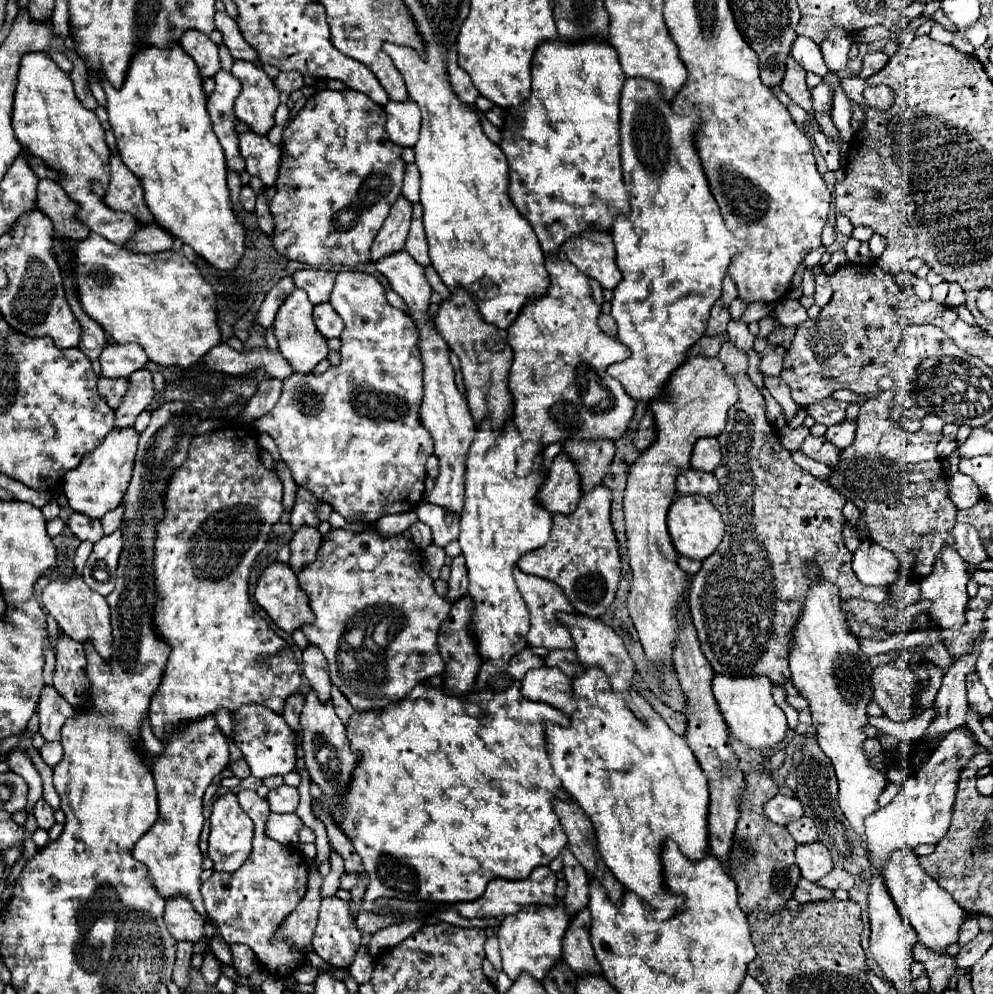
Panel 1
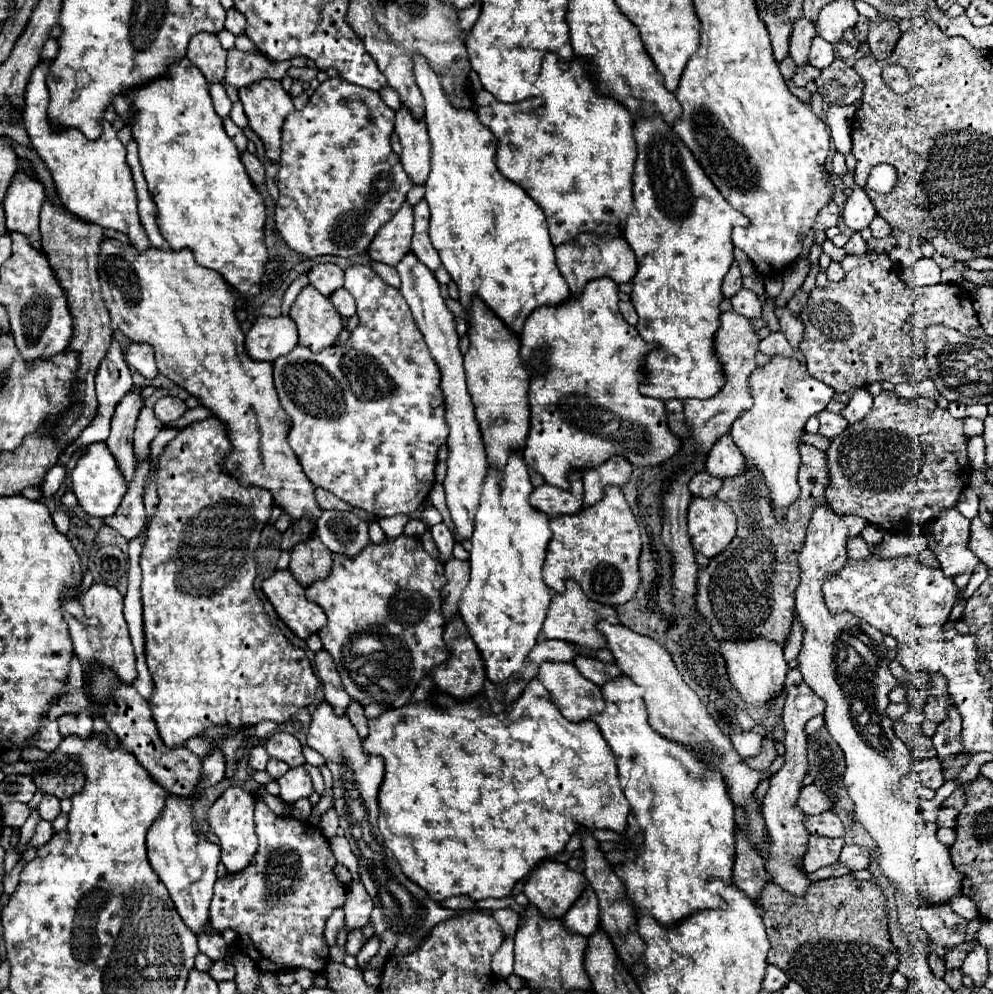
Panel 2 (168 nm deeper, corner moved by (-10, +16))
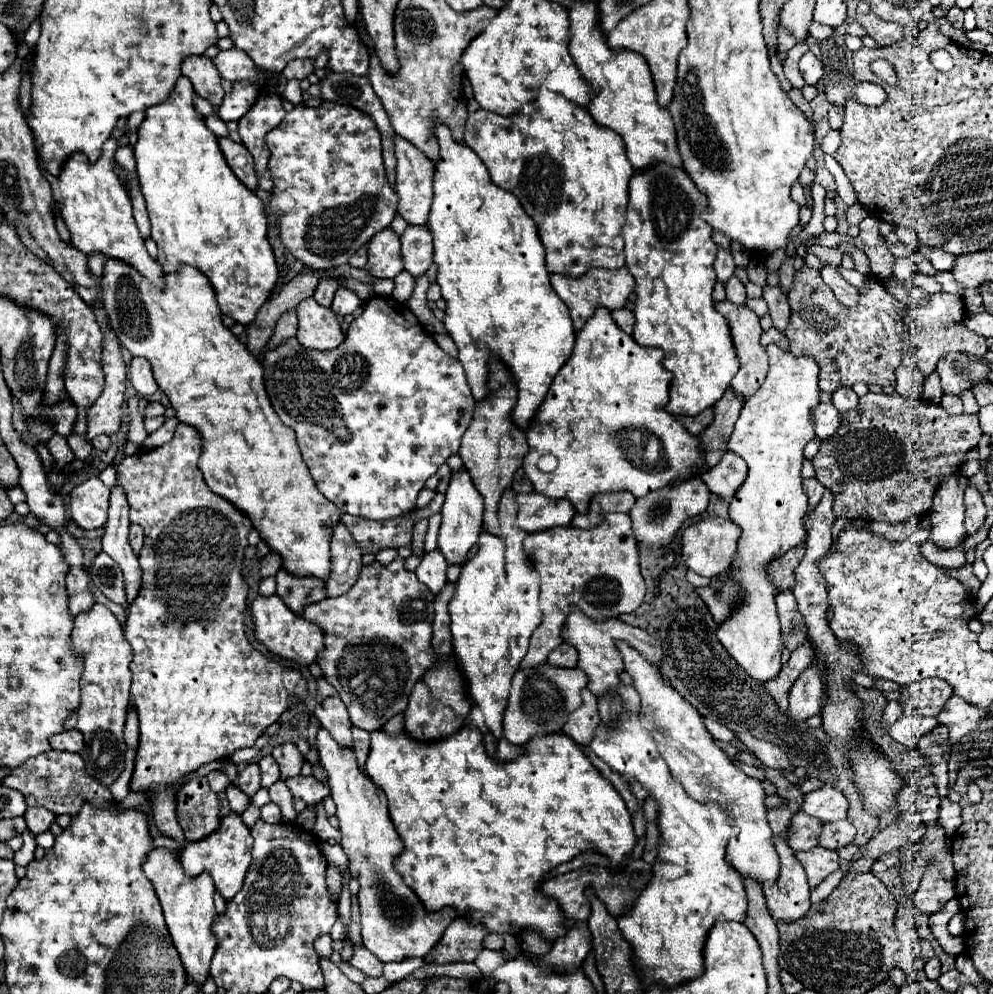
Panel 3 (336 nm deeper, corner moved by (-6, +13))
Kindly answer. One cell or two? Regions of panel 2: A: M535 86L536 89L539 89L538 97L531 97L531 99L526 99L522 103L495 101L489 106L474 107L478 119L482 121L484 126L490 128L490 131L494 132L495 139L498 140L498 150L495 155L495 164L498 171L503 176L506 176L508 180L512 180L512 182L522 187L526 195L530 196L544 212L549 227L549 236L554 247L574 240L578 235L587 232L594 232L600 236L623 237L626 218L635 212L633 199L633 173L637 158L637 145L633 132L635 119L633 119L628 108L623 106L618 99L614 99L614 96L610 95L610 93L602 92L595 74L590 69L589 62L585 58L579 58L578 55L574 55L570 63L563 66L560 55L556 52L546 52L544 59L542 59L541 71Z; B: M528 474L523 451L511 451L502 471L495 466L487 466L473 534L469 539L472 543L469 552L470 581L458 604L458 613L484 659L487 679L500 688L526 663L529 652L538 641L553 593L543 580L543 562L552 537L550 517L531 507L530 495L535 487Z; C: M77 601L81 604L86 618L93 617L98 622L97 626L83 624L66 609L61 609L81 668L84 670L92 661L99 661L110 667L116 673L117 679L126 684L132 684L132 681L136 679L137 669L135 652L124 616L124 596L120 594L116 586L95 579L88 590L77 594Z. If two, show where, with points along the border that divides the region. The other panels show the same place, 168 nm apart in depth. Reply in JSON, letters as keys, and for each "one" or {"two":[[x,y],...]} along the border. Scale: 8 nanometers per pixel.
{"A":"one","B":"one","C":"one"}

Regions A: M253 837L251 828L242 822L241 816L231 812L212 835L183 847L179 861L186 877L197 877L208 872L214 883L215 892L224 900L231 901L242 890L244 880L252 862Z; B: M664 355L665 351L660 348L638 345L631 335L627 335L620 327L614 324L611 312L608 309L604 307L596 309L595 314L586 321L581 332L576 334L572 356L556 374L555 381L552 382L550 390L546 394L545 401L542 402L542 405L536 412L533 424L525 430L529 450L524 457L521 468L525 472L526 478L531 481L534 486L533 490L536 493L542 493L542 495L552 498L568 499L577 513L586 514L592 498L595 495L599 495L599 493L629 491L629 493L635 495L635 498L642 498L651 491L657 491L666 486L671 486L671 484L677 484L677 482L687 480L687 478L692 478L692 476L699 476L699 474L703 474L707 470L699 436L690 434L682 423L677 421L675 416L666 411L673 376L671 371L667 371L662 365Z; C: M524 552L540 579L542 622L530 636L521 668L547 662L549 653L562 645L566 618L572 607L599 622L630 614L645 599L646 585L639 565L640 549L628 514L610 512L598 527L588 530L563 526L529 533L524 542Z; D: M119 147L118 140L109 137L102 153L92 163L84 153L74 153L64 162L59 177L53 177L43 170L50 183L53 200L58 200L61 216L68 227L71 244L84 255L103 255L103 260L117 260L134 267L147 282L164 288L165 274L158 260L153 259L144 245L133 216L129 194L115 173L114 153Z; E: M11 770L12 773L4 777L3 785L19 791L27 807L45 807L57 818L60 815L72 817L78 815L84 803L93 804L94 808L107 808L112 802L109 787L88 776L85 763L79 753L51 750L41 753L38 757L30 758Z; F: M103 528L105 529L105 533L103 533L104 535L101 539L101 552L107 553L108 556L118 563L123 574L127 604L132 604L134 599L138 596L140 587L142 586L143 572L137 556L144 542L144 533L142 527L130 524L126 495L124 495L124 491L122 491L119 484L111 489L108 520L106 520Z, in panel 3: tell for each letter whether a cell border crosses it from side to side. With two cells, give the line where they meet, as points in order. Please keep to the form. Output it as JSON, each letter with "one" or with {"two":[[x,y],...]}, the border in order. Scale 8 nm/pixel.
{"A":"one","B":"one","C":"one","D":"one","E":"one","F":{"two":[[131,524],[128,528],[127,541],[136,556]]}}

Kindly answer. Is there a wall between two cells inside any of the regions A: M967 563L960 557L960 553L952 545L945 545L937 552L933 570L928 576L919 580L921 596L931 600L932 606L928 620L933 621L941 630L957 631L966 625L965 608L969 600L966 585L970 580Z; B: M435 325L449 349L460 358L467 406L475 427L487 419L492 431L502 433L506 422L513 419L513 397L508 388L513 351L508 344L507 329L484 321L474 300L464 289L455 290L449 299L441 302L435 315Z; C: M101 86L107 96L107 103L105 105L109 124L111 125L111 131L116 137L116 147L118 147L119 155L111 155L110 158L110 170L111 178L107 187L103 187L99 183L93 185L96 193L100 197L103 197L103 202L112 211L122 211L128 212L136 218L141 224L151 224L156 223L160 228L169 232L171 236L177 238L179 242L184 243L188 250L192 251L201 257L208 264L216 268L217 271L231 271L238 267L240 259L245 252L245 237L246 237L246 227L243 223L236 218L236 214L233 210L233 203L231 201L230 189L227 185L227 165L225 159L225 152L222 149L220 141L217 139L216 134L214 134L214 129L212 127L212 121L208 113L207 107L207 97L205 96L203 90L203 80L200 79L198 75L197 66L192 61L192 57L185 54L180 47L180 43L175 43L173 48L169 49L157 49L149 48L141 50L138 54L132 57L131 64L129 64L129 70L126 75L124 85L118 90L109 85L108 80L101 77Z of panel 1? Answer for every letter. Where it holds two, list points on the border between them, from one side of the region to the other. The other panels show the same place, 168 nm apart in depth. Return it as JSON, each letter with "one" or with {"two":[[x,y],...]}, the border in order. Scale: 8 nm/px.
{"A":"one","B":"one","C":{"two":[[119,155],[119,159],[139,181],[140,187],[143,190],[143,203],[155,222]]}}

